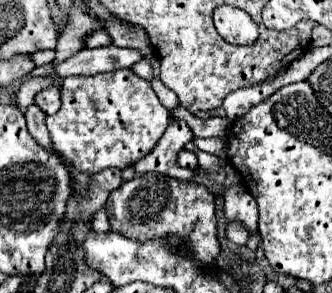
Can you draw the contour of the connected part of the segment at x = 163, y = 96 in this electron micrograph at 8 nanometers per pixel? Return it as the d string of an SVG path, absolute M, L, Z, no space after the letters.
M153 78L151 86L153 86L153 90L155 90L155 94L157 94L159 102L161 102L169 112L173 112L173 110L179 106L179 100L177 100L175 92L173 92L173 90L169 90L165 84L161 84L161 80L159 80L159 78Z

